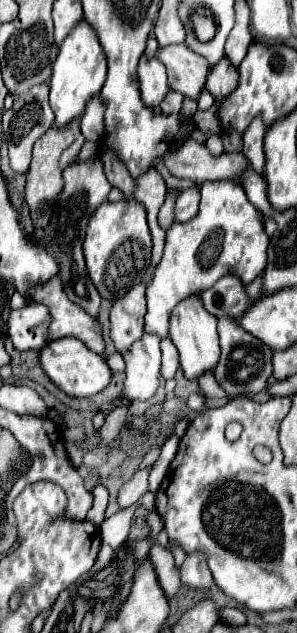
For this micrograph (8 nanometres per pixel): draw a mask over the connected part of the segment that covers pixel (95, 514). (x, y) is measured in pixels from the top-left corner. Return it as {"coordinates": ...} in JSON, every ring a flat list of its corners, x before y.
{"coordinates":[[94,488,92,494,94,494,94,504,92,504,86,520,90,520,90,522,96,520,96,522,100,522,100,520,104,518,106,506,108,506,108,490,106,490,106,488]]}

